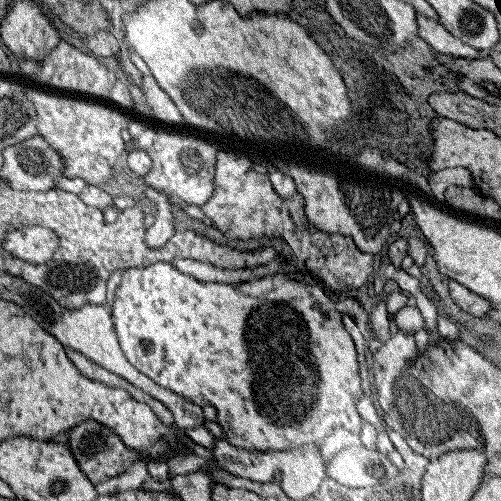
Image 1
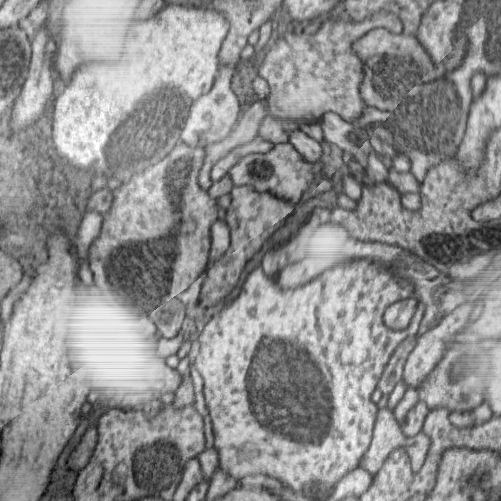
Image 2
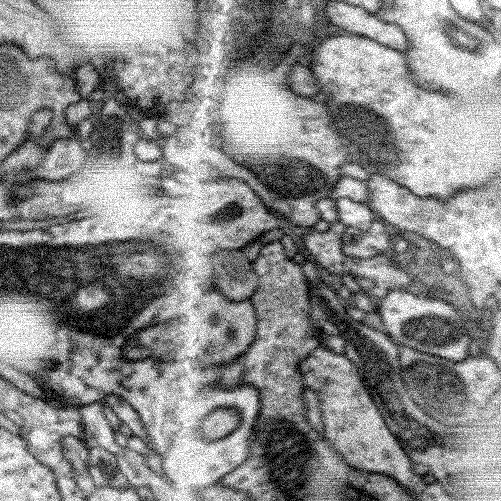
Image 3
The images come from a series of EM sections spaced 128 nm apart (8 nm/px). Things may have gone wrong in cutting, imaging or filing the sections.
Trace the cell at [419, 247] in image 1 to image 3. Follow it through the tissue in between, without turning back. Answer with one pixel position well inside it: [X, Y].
[190, 113]

